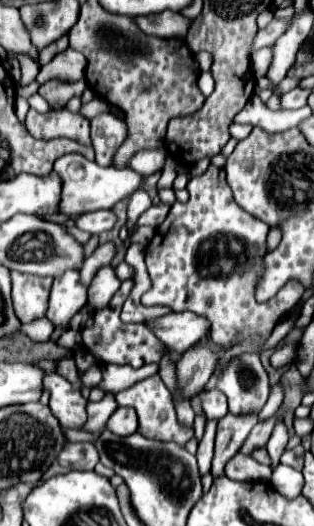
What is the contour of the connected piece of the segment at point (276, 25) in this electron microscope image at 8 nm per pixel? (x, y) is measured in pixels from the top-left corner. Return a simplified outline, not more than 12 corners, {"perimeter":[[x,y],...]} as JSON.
{"perimeter":[[273,19],[259,29],[251,53],[271,47],[285,31],[287,19]]}

